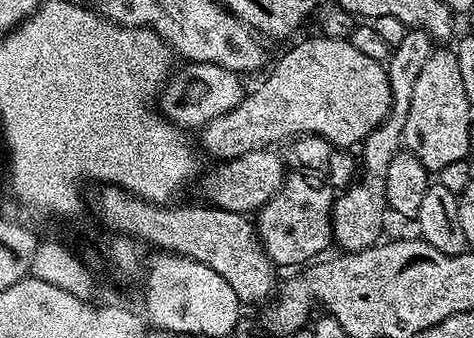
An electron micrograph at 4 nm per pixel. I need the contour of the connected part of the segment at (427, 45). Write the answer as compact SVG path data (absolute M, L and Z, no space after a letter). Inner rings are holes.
M409 29L408 34L402 39L402 43L398 43L388 54L386 68L390 79L392 106L384 122L378 127L374 127L374 131L370 131L370 135L366 135L366 139L360 142L358 146L358 176L341 192L345 193L340 198L337 196L332 203L332 236L335 244L337 246L340 244L339 248L345 253L357 253L363 249L368 249L381 240L380 228L384 225L384 213L386 214L388 204L386 199L386 170L390 168L390 159L394 159L394 155L401 152L406 115L410 115L410 98L414 95L418 74L422 71L423 65L426 64L426 59L430 59L433 48L434 42L429 33L421 29Z

